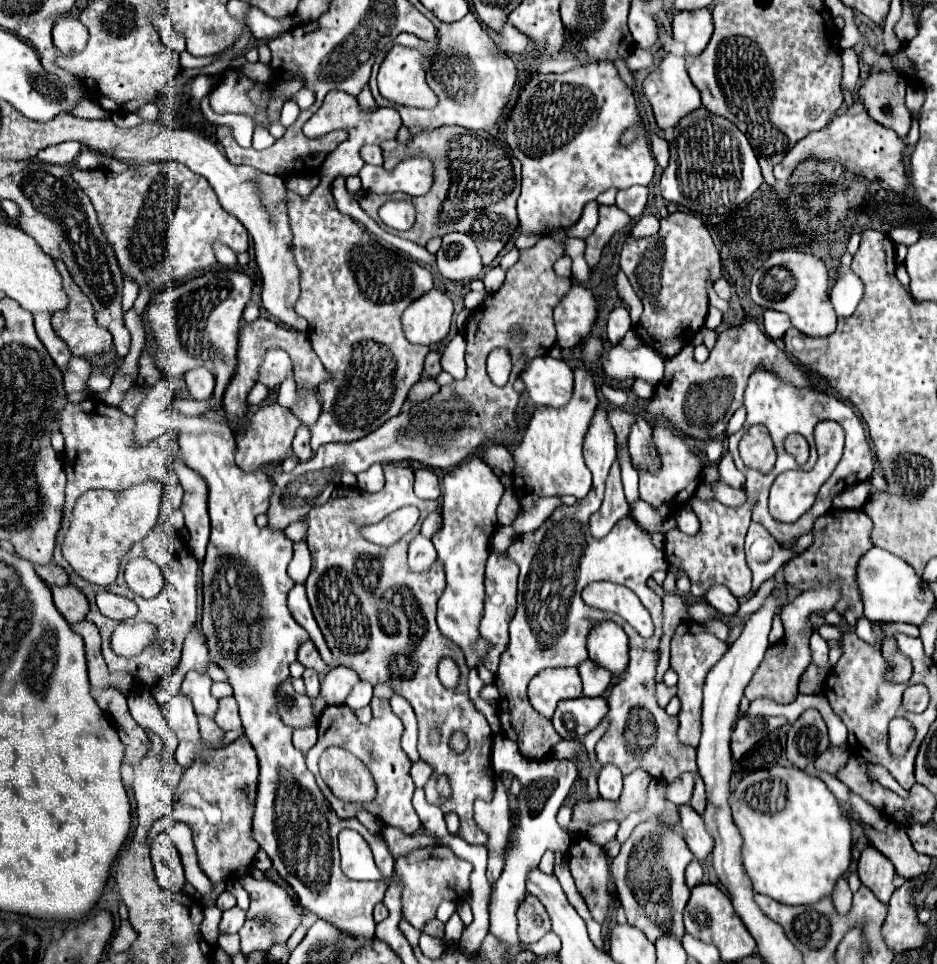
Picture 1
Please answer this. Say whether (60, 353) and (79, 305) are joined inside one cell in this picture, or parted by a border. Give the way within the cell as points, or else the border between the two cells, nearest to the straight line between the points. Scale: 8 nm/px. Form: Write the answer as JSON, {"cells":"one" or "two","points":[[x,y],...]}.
{"cells":"two","points":[[51,315],[51,325],[54,332],[70,347],[73,357]]}

